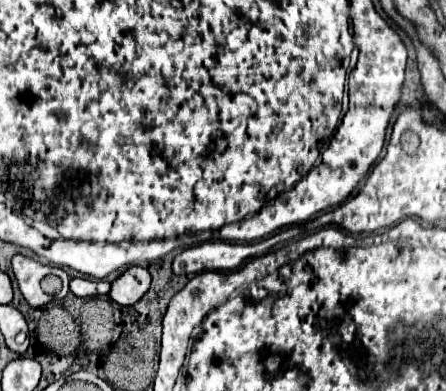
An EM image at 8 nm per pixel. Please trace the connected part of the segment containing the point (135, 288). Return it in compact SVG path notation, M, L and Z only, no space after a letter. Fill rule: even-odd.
M128 267L118 279L112 281L110 299L118 305L134 305L150 287L150 273L144 267Z

